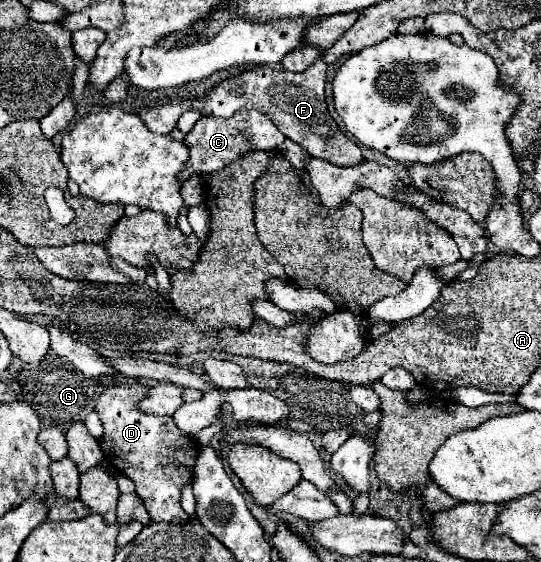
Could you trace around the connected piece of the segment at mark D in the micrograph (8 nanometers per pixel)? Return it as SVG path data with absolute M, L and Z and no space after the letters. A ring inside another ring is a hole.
M134 383L108 387L100 395L96 403L96 413L104 425L100 447L110 465L134 481L136 493L144 501L154 523L186 523L188 515L180 507L180 491L184 483L192 481L198 449L194 441L180 435L172 417L156 417L138 409L146 393L148 387Z

